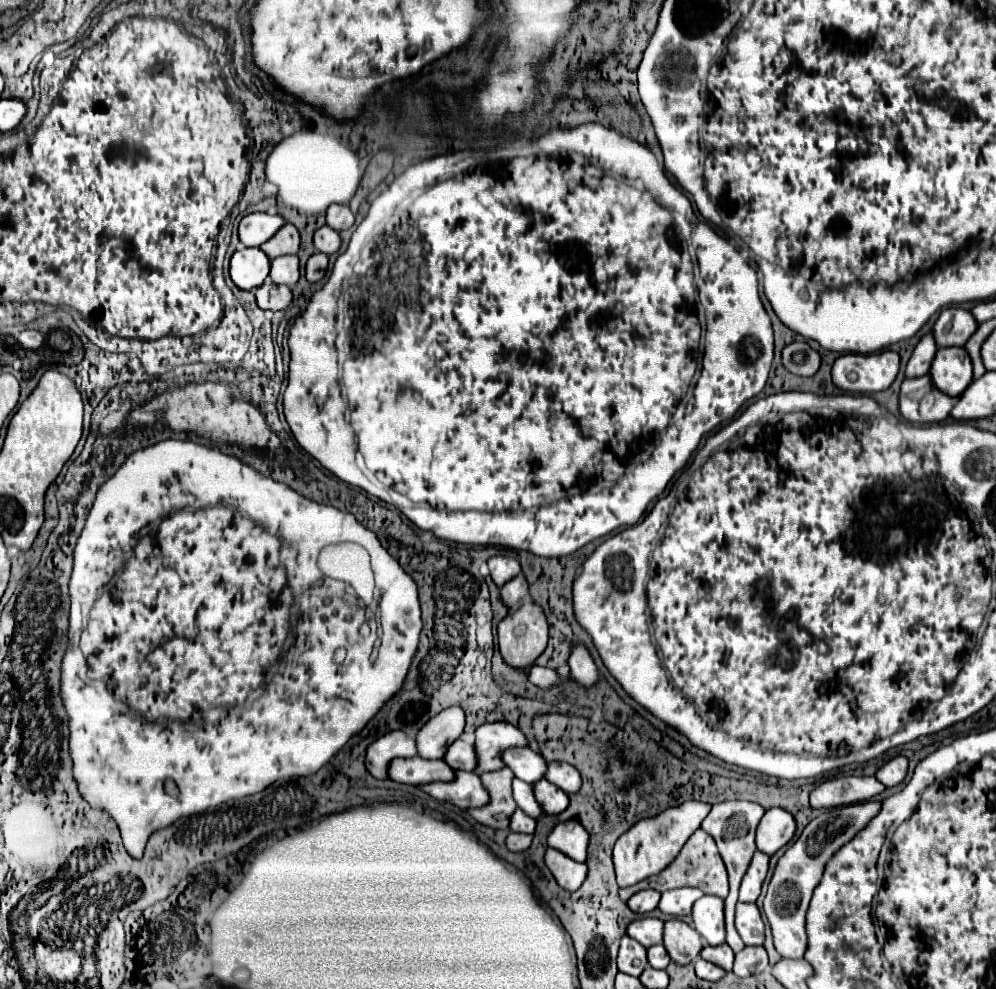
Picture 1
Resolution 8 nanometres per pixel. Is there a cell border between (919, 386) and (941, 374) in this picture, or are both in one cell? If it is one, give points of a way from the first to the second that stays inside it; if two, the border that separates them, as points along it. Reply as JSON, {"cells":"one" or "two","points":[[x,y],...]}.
{"cells":"two","points":[[929,374],[934,385],[940,391],[952,397],[959,397]]}

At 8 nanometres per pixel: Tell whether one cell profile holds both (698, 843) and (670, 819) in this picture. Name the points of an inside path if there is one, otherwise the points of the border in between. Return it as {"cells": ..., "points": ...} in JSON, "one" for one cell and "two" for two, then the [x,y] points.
{"cells":"two","points":[[666,868],[667,864],[672,863],[676,859],[681,848],[684,847],[686,841],[692,836],[692,833],[702,827]]}

